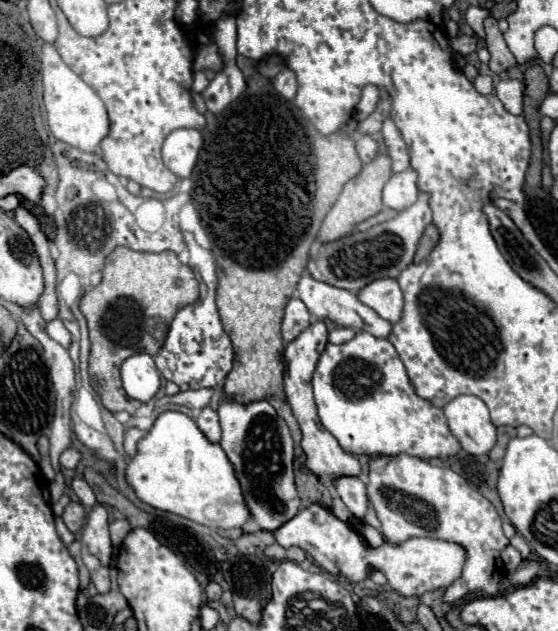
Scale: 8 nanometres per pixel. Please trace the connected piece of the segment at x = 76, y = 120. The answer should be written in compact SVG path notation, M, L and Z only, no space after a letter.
M48 42L42 44L42 86L44 86L44 104L46 104L46 112L48 112L50 132L58 140L62 140L78 150L94 152L96 146L100 144L100 140L108 134L106 108L100 100L100 96L78 74L74 74L64 64L64 60L56 52L56 48Z

